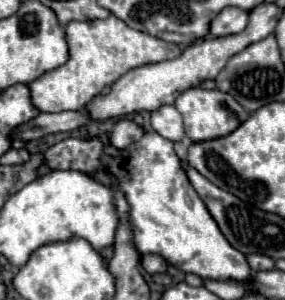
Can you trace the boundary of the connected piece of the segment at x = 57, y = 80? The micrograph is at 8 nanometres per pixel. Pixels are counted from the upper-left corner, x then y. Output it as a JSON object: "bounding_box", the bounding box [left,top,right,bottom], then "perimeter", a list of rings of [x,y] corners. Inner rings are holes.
{"bounding_box":[30,16,180,112],"perimeter":[[[108,16],[104,20],[90,20],[90,22],[70,22],[64,28],[64,32],[70,50],[68,62],[30,84],[32,104],[40,112],[82,110],[96,94],[102,92],[104,86],[110,86],[128,70],[180,56],[180,48],[176,44],[132,30],[116,16]]]}

